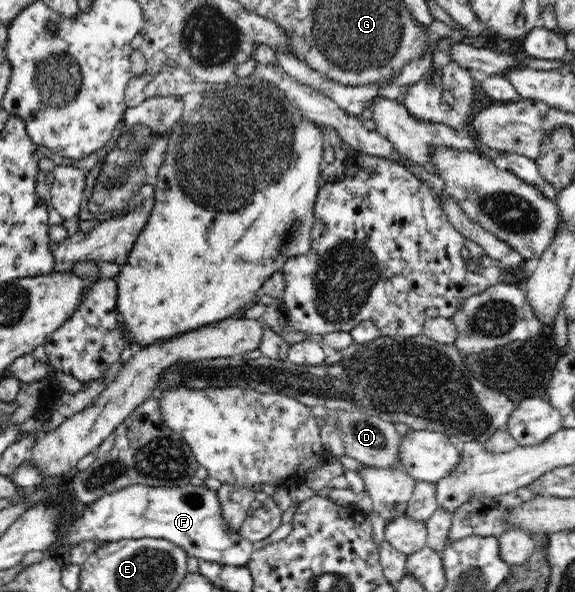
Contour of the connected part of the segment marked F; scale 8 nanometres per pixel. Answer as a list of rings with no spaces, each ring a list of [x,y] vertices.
[[[131,485],[122,487],[114,493],[103,495],[97,502],[92,502],[85,510],[85,515],[69,527],[66,535],[67,545],[81,545],[83,539],[103,542],[121,541],[121,539],[166,539],[182,549],[188,557],[229,565],[247,566],[253,553],[252,541],[238,531],[228,527],[226,519],[217,513],[221,502],[216,491],[203,485],[179,485],[179,487],[151,487],[149,485]]]

